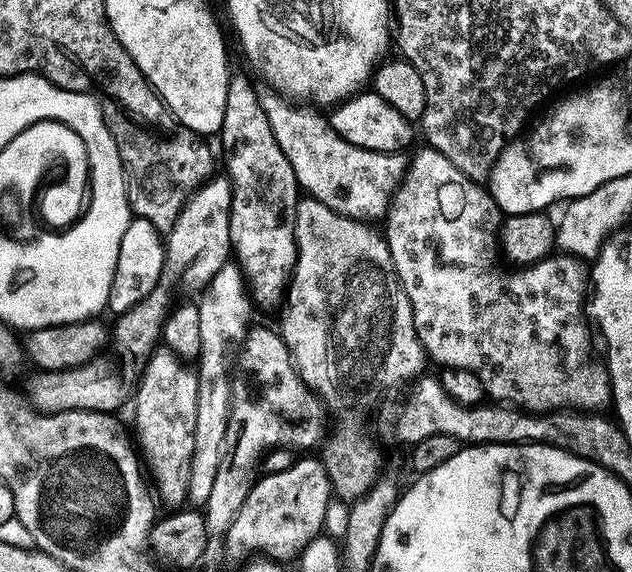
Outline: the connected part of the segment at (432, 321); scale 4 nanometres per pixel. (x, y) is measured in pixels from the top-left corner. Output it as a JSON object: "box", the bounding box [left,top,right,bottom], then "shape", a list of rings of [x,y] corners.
{"box":[383,145,611,413],"shape":[[[421,145],[414,153],[413,159],[408,160],[405,173],[401,182],[397,185],[392,198],[389,200],[389,210],[385,212],[383,220],[383,234],[385,243],[391,253],[391,261],[395,265],[395,273],[411,301],[413,320],[415,321],[415,333],[419,337],[425,354],[430,360],[441,363],[442,368],[458,367],[467,369],[479,377],[486,396],[490,400],[502,405],[512,405],[522,408],[530,413],[544,413],[546,411],[563,411],[572,409],[575,411],[587,411],[590,413],[601,409],[611,399],[611,388],[609,386],[609,372],[604,366],[597,363],[585,363],[589,359],[589,327],[587,322],[587,275],[581,272],[582,264],[573,257],[546,257],[539,263],[522,266],[514,270],[515,273],[503,275],[497,273],[493,268],[493,258],[499,255],[499,232],[503,222],[503,212],[497,206],[493,196],[478,180],[468,179],[463,172],[455,169],[443,153],[439,153],[434,147]]]}

